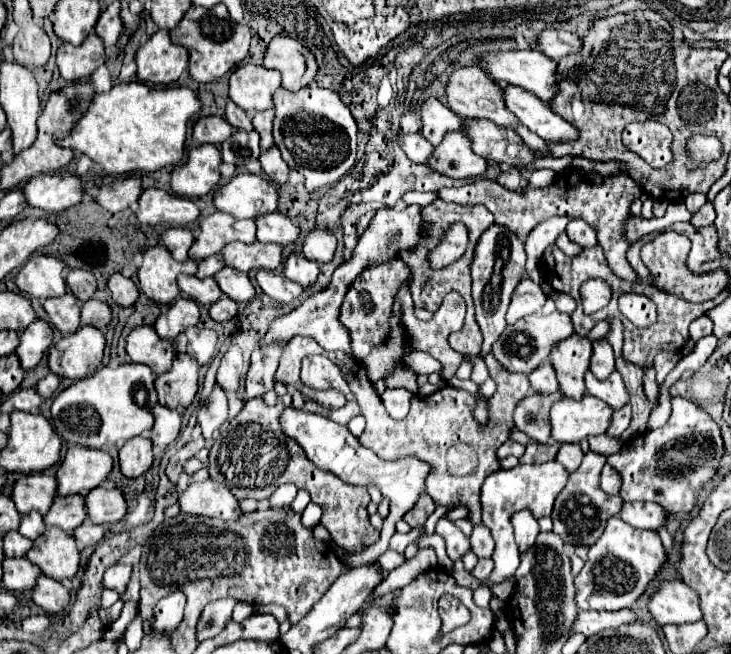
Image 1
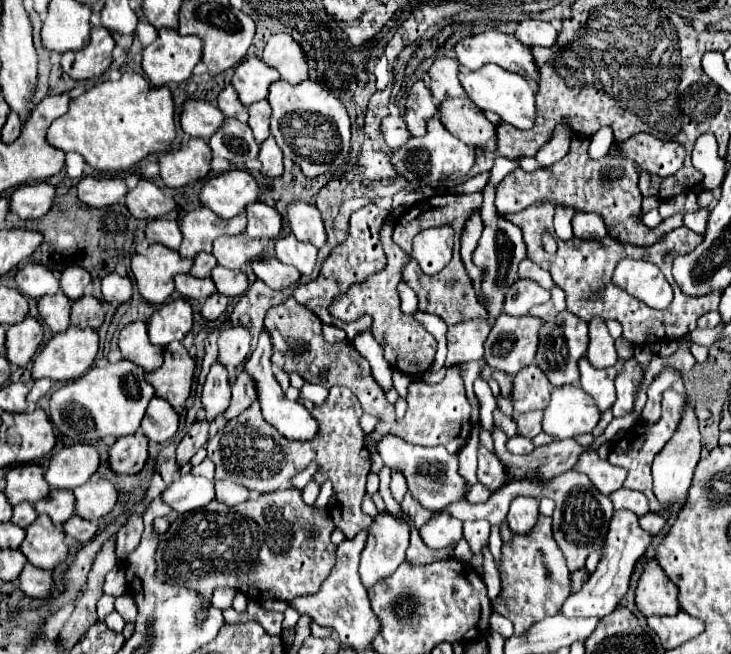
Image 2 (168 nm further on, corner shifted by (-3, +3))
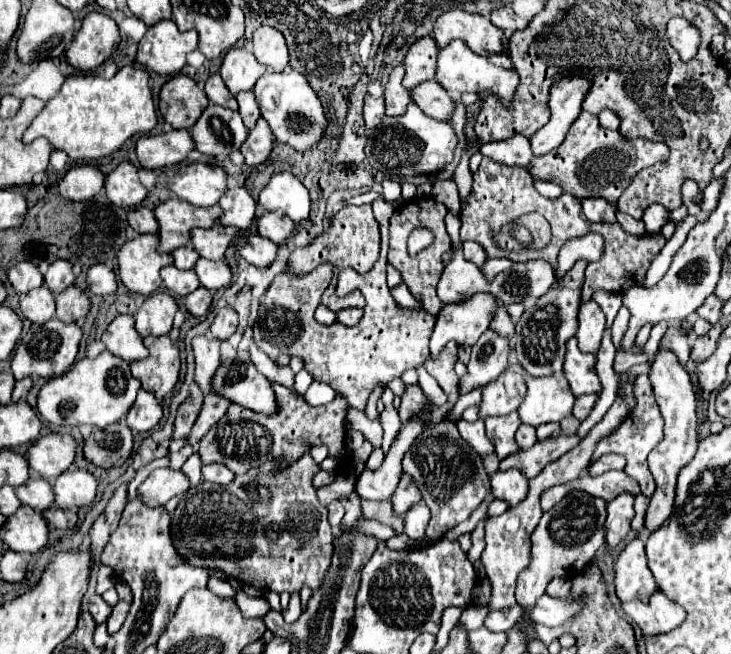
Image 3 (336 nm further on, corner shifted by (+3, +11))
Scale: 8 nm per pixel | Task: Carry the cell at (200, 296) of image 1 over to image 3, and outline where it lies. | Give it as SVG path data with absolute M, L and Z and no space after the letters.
M167 265L165 269L161 269L161 279L171 293L181 297L193 293L199 287L199 279L193 271L181 271L175 265Z

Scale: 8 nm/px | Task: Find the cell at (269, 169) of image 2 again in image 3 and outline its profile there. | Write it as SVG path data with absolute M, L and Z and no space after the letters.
M259 119L257 125L255 125L255 129L249 131L247 141L239 149L245 155L245 163L253 165L253 167L265 163L269 159L269 155L271 155L273 141L275 141L275 137L273 137L267 121Z

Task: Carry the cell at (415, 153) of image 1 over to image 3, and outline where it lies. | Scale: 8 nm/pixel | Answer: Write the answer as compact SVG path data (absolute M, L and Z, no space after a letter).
M367 95L367 97L365 97L363 117L365 117L365 123L367 123L369 129L375 129L377 125L381 125L381 121L383 121L383 117L385 117L385 101Z

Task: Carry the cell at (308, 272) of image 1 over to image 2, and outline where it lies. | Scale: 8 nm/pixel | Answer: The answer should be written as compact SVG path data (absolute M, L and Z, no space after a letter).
M287 235L275 241L275 255L281 263L295 265L303 275L309 275L315 267L317 249L311 243L295 239L295 235Z

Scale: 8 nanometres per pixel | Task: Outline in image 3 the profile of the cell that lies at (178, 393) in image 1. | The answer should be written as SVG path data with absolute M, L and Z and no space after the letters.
M165 335L165 337L147 337L145 347L149 349L149 357L145 357L141 361L133 361L131 363L131 373L133 373L135 379L139 379L143 383L143 389L153 391L155 397L159 401L163 401L179 381L179 369L181 369L179 349L171 343L169 335Z

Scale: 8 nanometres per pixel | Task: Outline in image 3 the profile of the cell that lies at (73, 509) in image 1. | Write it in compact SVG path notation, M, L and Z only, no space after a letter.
M29 479L25 485L15 489L19 501L27 507L33 507L37 511L45 511L55 505L55 493L49 481L45 479Z

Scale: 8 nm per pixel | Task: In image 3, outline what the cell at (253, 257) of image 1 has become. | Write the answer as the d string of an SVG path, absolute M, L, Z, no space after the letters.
M213 225L211 229L193 229L191 231L191 243L197 249L197 253L205 259L219 261L225 257L225 251L233 241L239 237L239 229L227 227L227 225Z

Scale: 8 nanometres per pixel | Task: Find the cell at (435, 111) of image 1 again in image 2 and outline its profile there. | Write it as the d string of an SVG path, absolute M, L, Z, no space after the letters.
M415 81L405 97L405 113L403 119L413 137L421 137L425 133L425 123L437 115L437 105L431 101L431 93L423 81Z

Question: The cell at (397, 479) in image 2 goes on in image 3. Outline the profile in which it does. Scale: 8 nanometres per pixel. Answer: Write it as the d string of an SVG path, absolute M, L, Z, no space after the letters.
M387 389L381 399L385 403L385 411L381 413L381 425L383 425L383 431L385 431L385 435L383 435L383 453L387 453L391 449L391 445L393 445L393 441L399 435L401 421L399 421L397 409L393 407L393 393Z

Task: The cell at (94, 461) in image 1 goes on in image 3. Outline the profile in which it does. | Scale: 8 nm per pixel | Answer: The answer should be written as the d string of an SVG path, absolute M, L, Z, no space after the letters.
M49 433L29 447L27 453L29 469L35 475L53 483L61 473L65 473L73 465L75 453L77 453L75 437Z

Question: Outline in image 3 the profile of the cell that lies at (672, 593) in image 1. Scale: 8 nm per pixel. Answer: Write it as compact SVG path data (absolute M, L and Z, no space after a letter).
M633 539L631 543L627 543L617 557L615 591L621 601L647 601L657 591L657 583L651 575L651 569L647 567L643 539Z

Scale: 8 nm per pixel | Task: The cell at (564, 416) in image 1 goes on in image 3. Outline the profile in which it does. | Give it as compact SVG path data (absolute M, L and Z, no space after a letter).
M563 375L529 377L527 397L517 413L523 423L537 427L543 423L559 423L573 415L573 405L575 395Z

